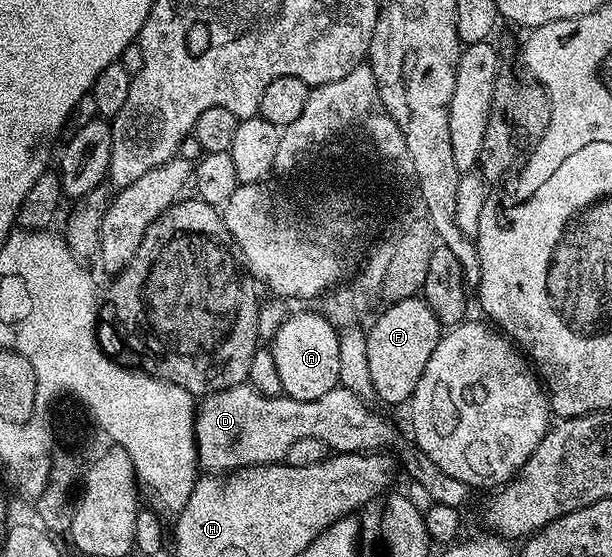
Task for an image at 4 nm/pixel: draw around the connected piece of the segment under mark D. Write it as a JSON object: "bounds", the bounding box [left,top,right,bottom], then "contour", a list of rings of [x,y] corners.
{"bounds":[195,384,470,507],"contour":[[[248,384],[232,386],[200,399],[195,410],[197,465],[210,474],[245,470],[248,466],[272,466],[285,457],[287,448],[299,440],[314,438],[338,454],[385,452],[397,446],[396,457],[405,461],[405,470],[425,489],[430,503],[438,506],[464,507],[469,498],[470,483],[447,476],[417,444],[401,434],[381,414],[369,407],[366,399],[355,396],[343,385],[337,385],[319,400],[295,400],[284,396],[261,395]]]}

